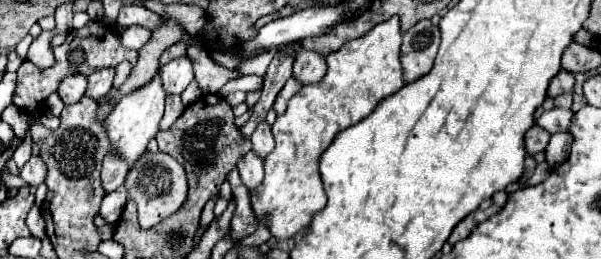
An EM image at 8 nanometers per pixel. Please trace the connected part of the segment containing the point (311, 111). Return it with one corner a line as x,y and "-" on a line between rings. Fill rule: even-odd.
393,16
387,22
377,24
365,36
359,36
355,40
345,42
337,52
331,52
327,56
327,74
319,84
313,86
303,86
287,106
287,112
279,116
273,124
273,134
275,134
275,150
265,158
265,178
261,188
251,194
251,204
261,218
263,214
271,214
271,220
267,222
273,238
285,240
295,236
299,230
309,226
309,220
313,220
313,212
321,210
321,206
327,204
327,196
321,184
321,174
319,174
319,158
321,154
329,148
333,142
335,134
357,124
365,116
373,112
377,102
383,98
391,96
393,92
401,90
405,86
405,76
401,72
401,28
399,28
399,18

